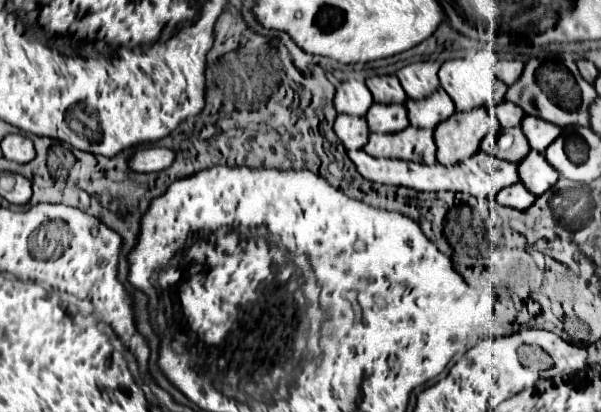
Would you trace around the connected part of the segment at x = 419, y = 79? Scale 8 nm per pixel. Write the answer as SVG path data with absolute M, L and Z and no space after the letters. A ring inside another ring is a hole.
M418 61L396 71L396 77L410 99L424 99L440 87L438 69L440 61Z

